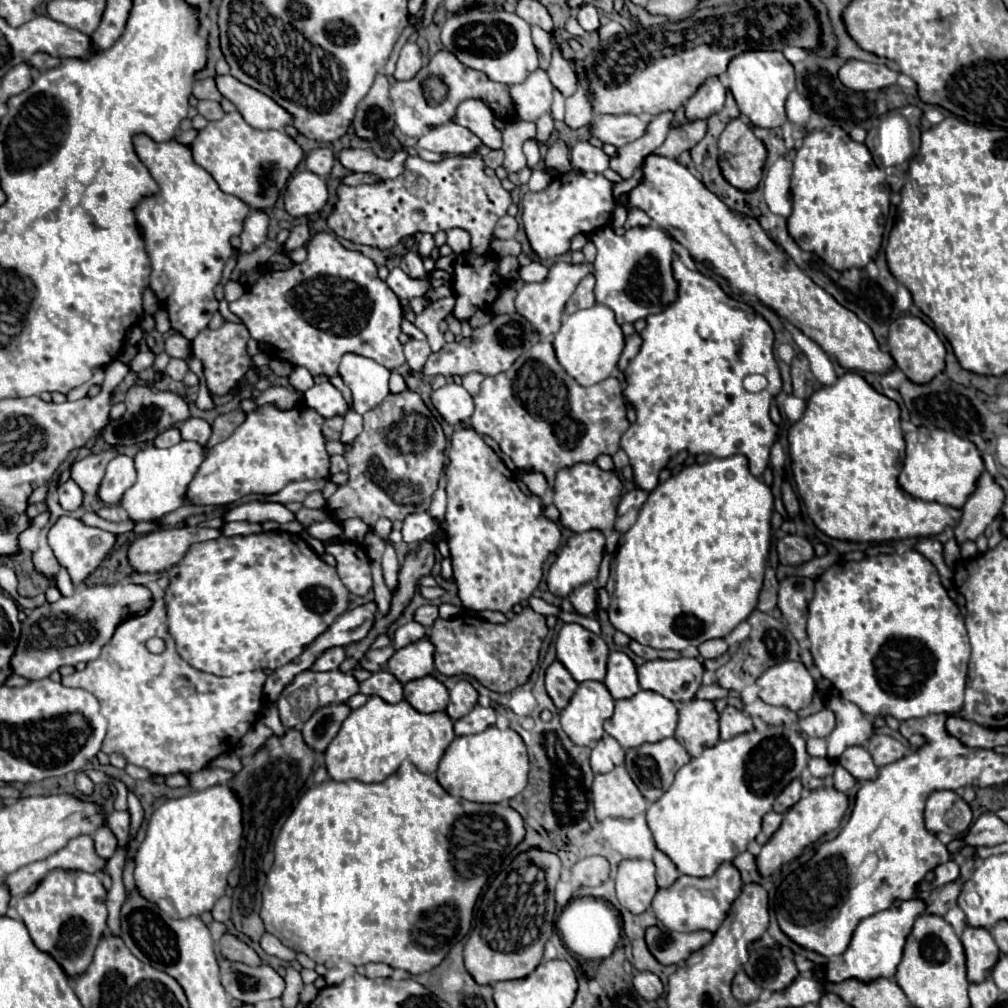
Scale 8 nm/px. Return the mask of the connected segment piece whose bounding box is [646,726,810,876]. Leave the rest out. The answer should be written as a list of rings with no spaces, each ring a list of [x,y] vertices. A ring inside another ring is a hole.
[[[766,726],[762,730],[750,730],[730,740],[720,740],[716,746],[706,746],[698,758],[692,758],[676,772],[676,778],[668,792],[652,802],[646,810],[648,828],[656,840],[656,846],[676,864],[682,874],[688,876],[712,876],[722,862],[734,860],[742,854],[760,832],[762,816],[772,810],[772,804],[780,790],[800,776],[808,764],[804,736],[786,726]]]

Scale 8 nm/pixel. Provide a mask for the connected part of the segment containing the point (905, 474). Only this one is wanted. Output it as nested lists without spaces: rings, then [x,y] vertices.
[[[924,426],[904,434],[904,440],[906,440],[906,460],[898,476],[900,486],[914,498],[946,504],[952,508],[962,508],[970,498],[970,494],[974,492],[976,480],[984,470],[984,462],[978,448],[972,442],[948,430]]]

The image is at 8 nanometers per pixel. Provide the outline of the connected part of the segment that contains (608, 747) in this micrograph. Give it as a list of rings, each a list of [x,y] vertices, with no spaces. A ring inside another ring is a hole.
[[[604,734],[604,738],[600,738],[600,742],[592,748],[590,754],[590,766],[594,770],[594,774],[604,774],[610,772],[612,768],[624,764],[624,750],[622,746],[608,734]]]

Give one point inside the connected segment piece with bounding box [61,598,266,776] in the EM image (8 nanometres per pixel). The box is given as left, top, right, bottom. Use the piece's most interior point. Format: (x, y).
(211, 714)

